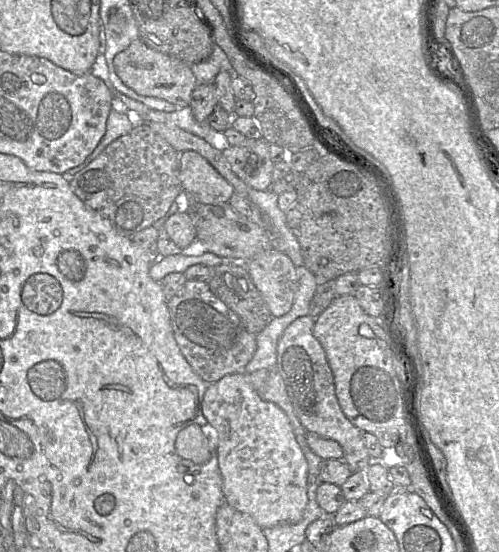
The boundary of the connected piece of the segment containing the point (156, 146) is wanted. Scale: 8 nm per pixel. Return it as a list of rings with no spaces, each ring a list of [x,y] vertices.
[[[137,122],[128,134],[110,143],[69,183],[88,208],[107,219],[118,233],[133,240],[138,232],[164,217],[173,202],[181,198],[179,156],[148,122]]]

